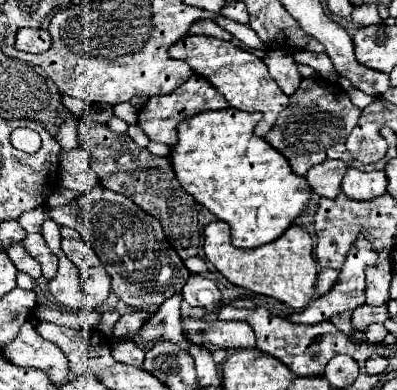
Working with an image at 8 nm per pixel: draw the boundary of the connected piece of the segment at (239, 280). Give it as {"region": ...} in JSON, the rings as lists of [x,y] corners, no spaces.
{"region":[[[212,221],[204,229],[204,253],[206,259],[234,285],[244,287],[252,293],[274,297],[276,301],[292,307],[304,309],[312,295],[318,275],[318,265],[312,255],[312,237],[306,229],[292,225],[276,241],[266,243],[256,249],[238,249],[230,245],[230,227],[224,221]]]}

